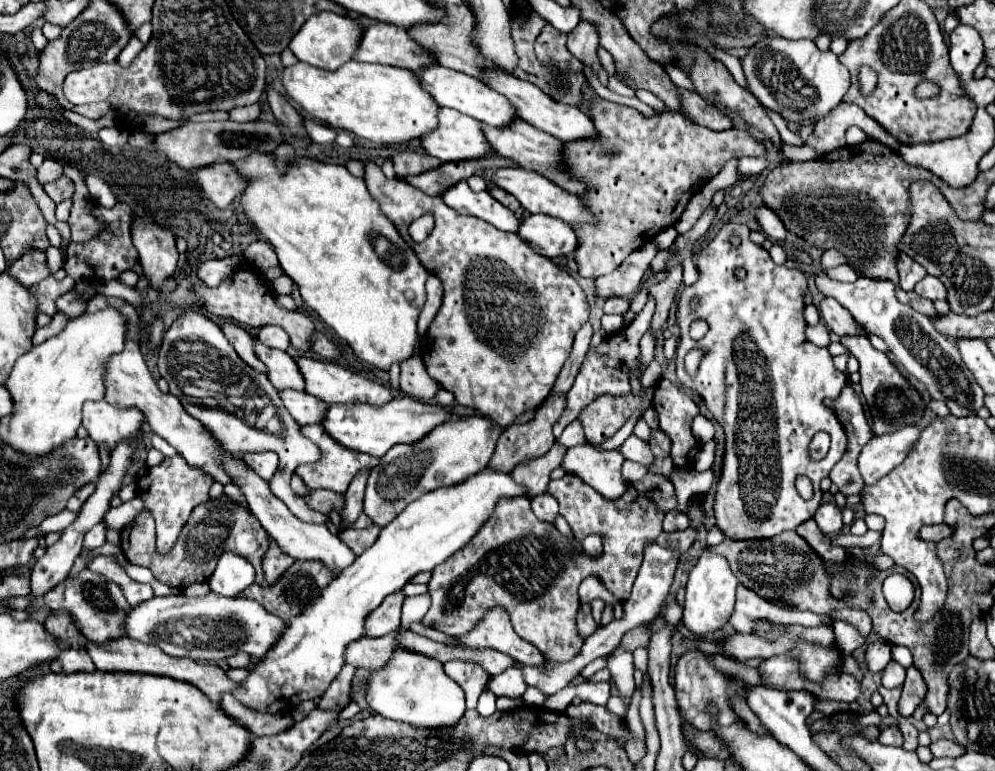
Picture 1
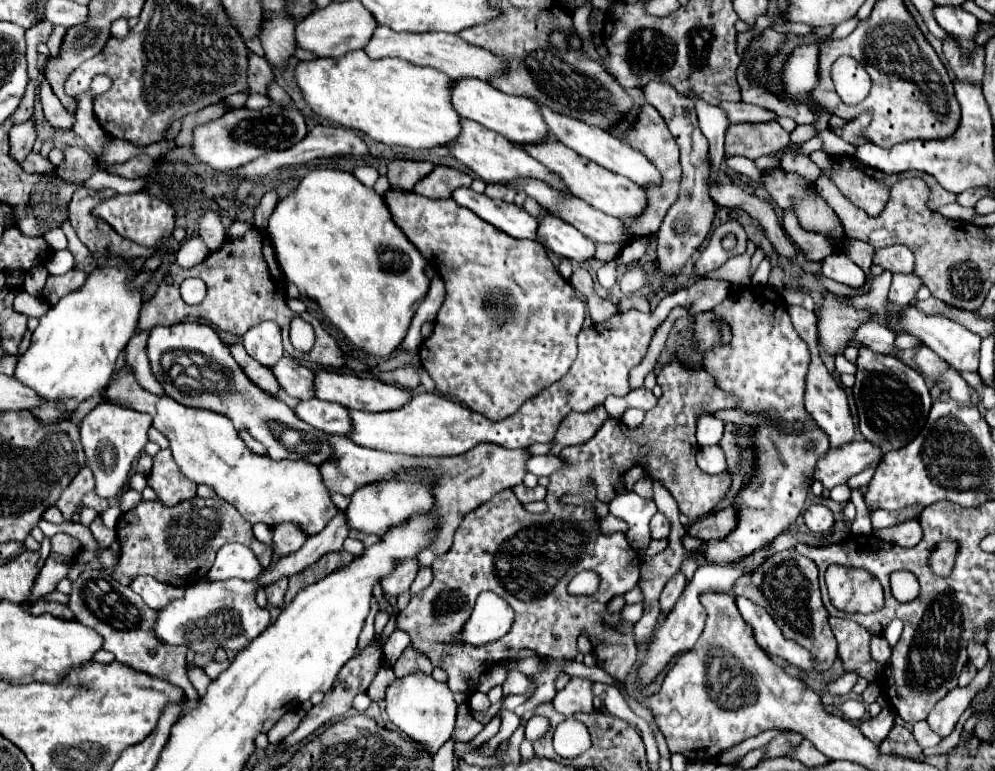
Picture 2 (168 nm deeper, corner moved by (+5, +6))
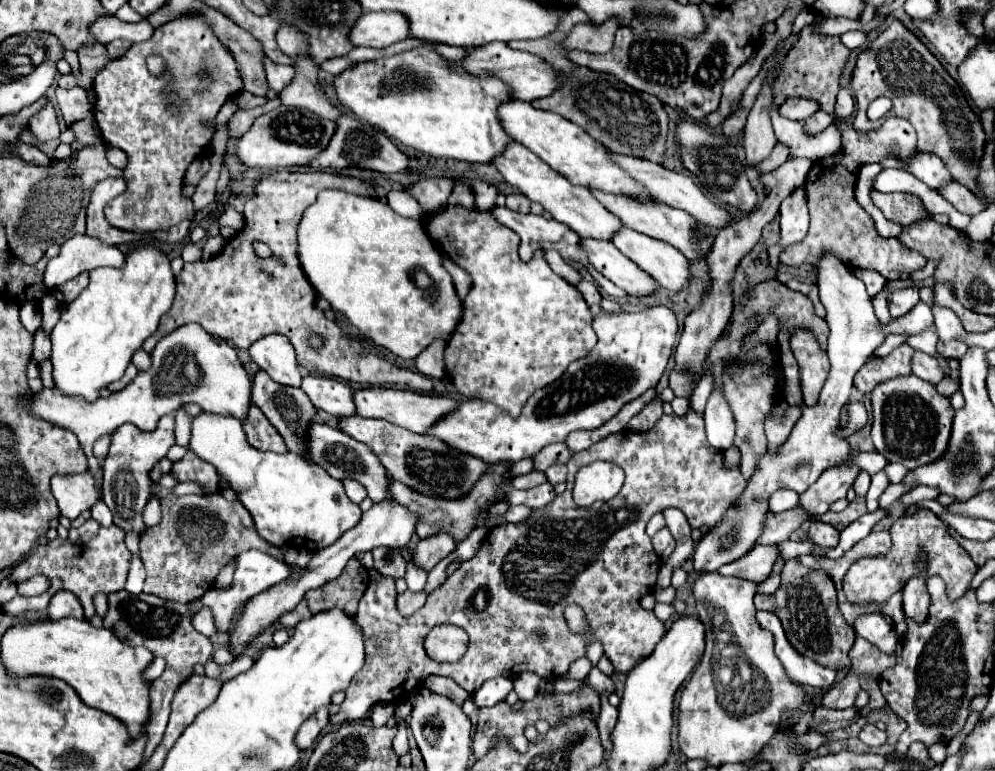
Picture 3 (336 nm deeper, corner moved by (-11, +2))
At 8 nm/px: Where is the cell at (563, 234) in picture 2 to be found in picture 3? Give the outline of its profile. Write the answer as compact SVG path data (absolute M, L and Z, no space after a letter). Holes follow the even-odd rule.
M582 239L580 247L586 251L590 265L622 287L628 295L648 295L658 287L658 283L648 273L624 257L610 241Z

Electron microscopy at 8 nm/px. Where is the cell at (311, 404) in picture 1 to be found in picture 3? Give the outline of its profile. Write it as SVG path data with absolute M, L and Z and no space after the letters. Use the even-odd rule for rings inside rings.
M360 415L340 417L338 429L354 437L356 441L364 443L372 453L382 461L386 471L400 479L402 483L408 483L408 487L424 493L424 495L436 495L436 497L460 497L472 483L476 483L478 475L484 473L488 467L486 463L480 463L480 459L470 459L472 455L464 455L460 451L452 451L444 447L438 439L428 439L422 435L416 435L408 429L396 427L384 419L366 419Z

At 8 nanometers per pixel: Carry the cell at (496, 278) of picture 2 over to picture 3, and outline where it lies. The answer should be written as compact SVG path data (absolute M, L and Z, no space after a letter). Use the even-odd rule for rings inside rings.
M446 205L436 213L424 215L422 227L434 247L444 251L448 259L472 277L472 289L462 303L462 319L444 351L446 375L464 397L494 403L516 419L536 389L560 379L574 359L582 359L594 349L596 333L592 329L590 307L574 285L548 267L542 251L536 251L536 255L524 263L518 255L520 237L502 223L496 223L486 211Z

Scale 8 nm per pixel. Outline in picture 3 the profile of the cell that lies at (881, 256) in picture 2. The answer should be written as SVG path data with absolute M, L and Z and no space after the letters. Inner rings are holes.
M888 117L882 127L870 131L868 135L860 135L852 125L838 121L836 123L842 133L842 149L830 157L818 159L808 175L806 197L810 209L810 229L808 235L794 245L788 245L780 253L780 263L790 267L800 267L802 263L818 265L826 251L846 263L850 269L874 269L884 279L900 279L902 273L912 273L926 265L926 259L900 245L898 239L886 239L874 231L874 223L870 215L858 207L854 199L856 175L862 163L878 163L890 153L896 153L900 159L904 155L912 155L916 151L916 131L914 127L900 117Z

